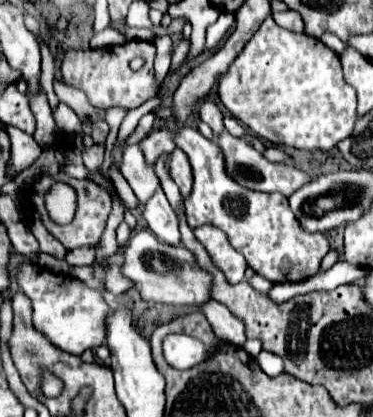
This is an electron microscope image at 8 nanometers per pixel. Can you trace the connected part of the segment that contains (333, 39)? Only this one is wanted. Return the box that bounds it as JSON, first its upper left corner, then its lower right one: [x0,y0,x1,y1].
[320,32,348,56]

